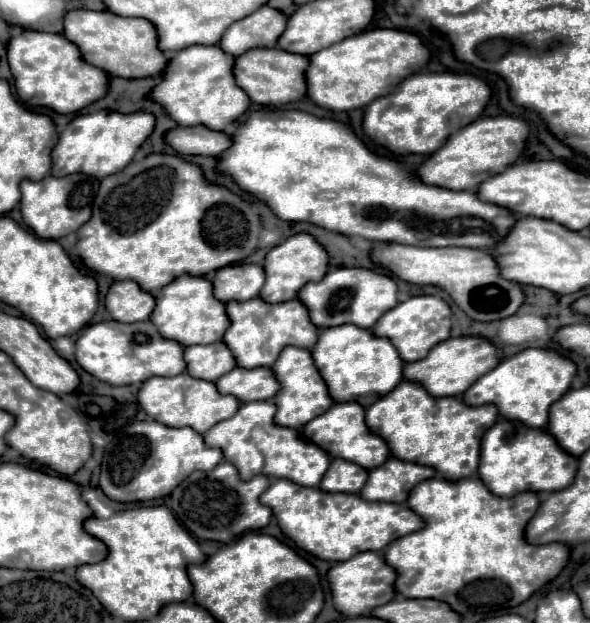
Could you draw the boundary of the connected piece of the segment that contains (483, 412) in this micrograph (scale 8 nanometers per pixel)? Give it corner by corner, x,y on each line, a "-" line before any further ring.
402,381
388,395
366,409
368,429
382,437
396,459
432,467
446,481
476,477
480,439
494,425
498,411
494,405
466,407
458,397
432,397
422,385

